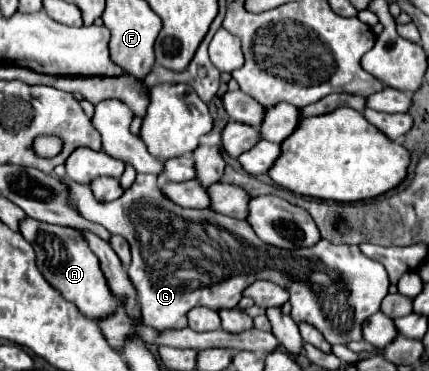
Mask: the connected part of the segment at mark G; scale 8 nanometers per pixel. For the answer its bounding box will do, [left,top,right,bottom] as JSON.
[61,174,389,344]

